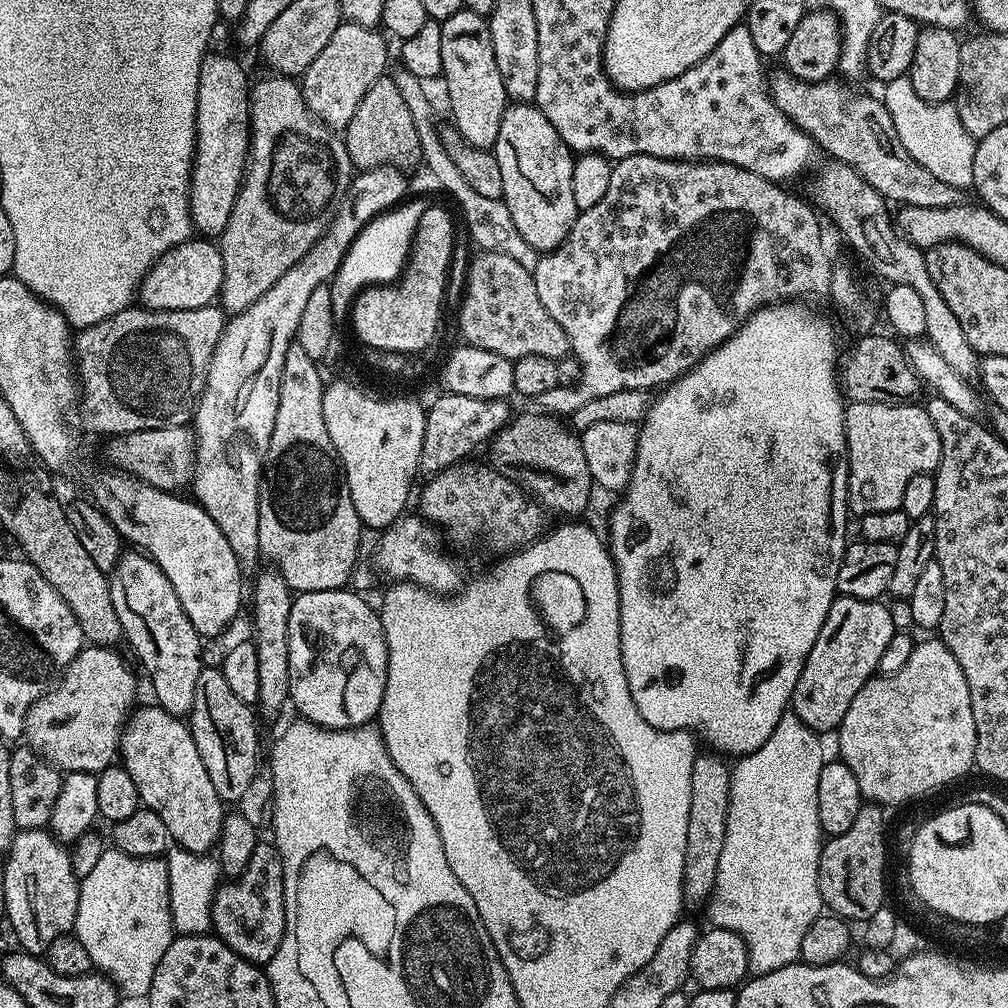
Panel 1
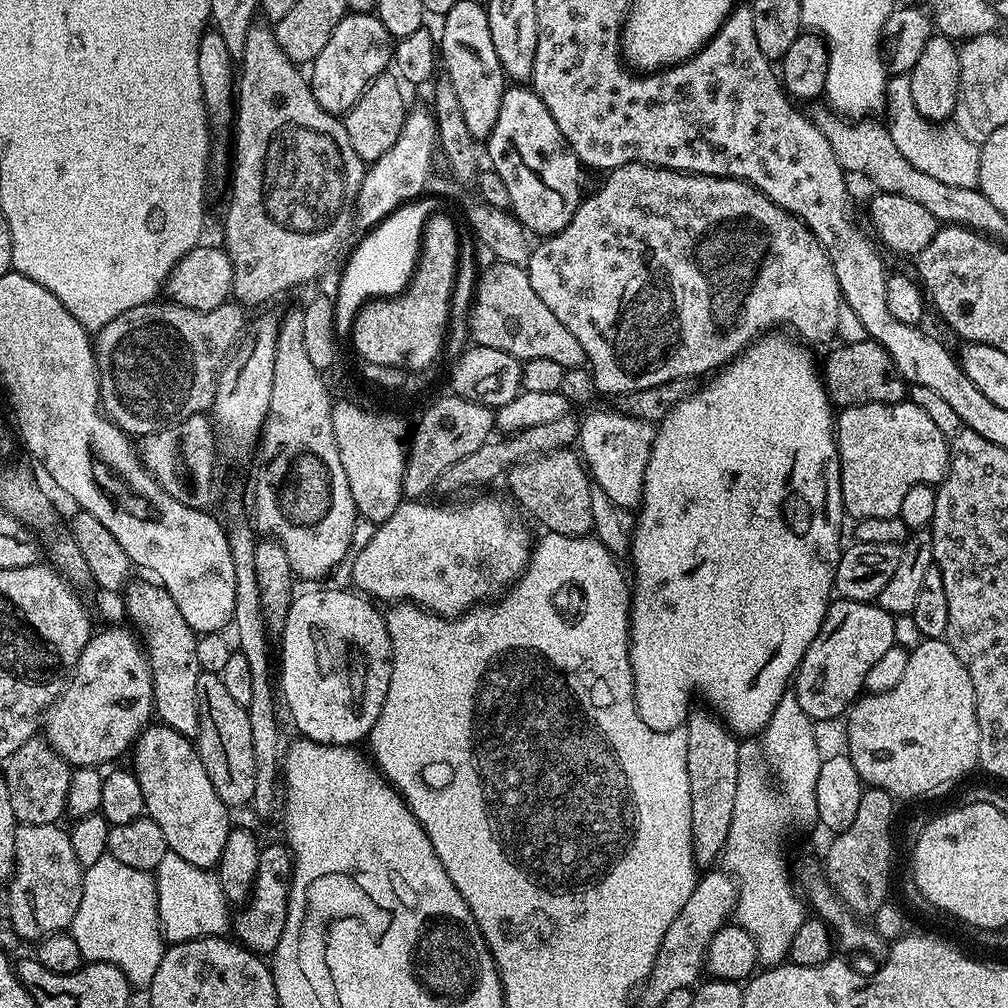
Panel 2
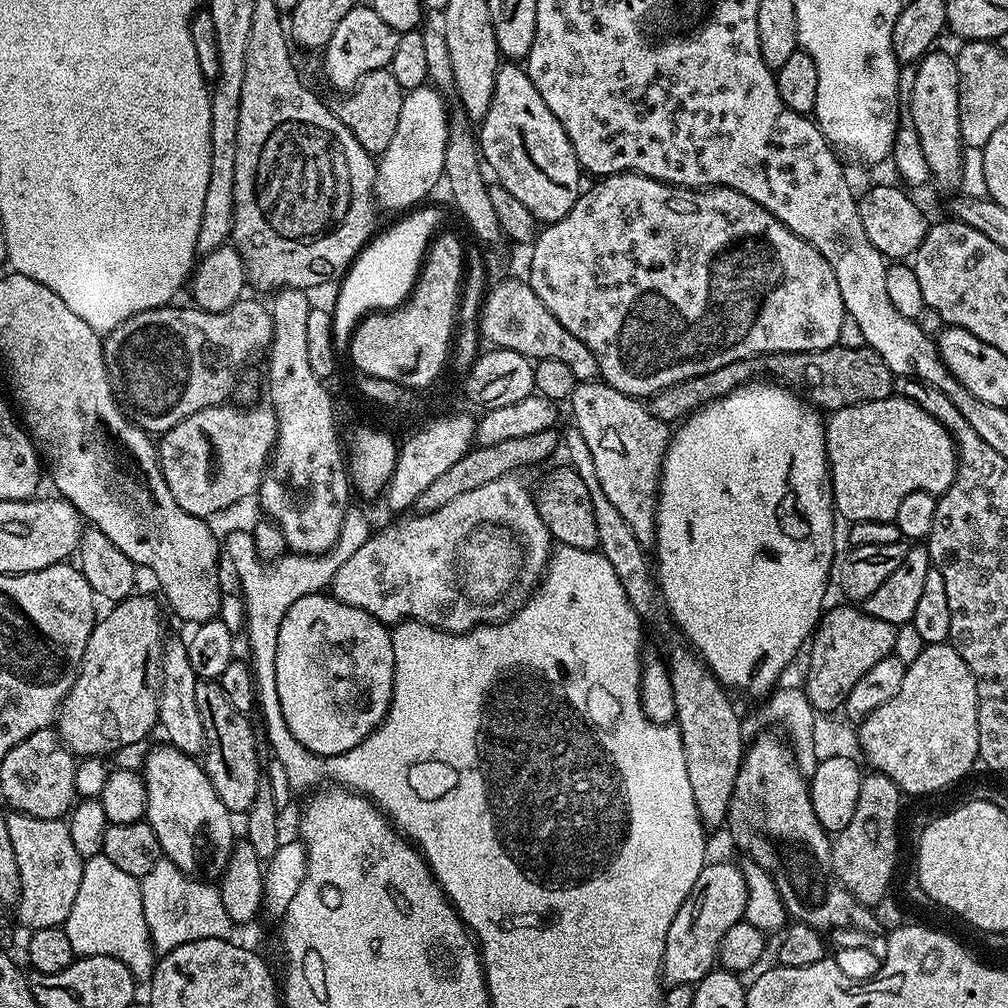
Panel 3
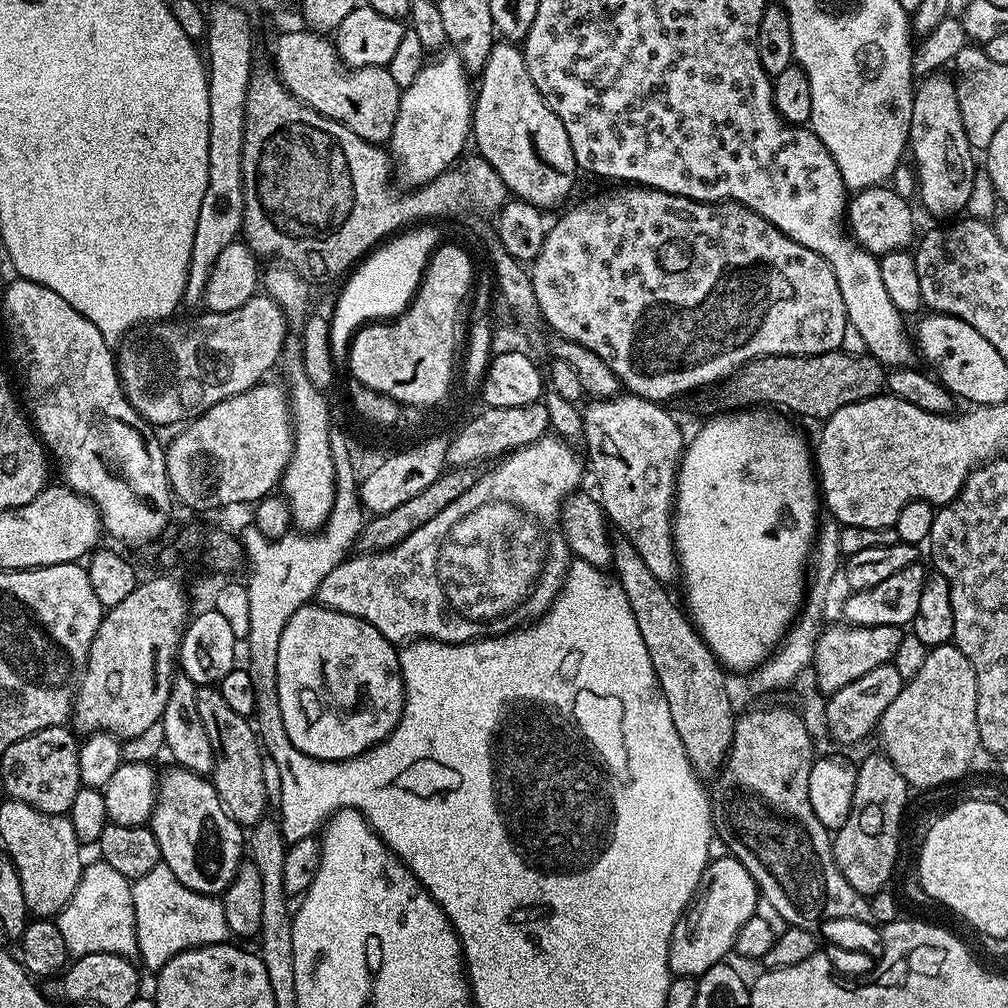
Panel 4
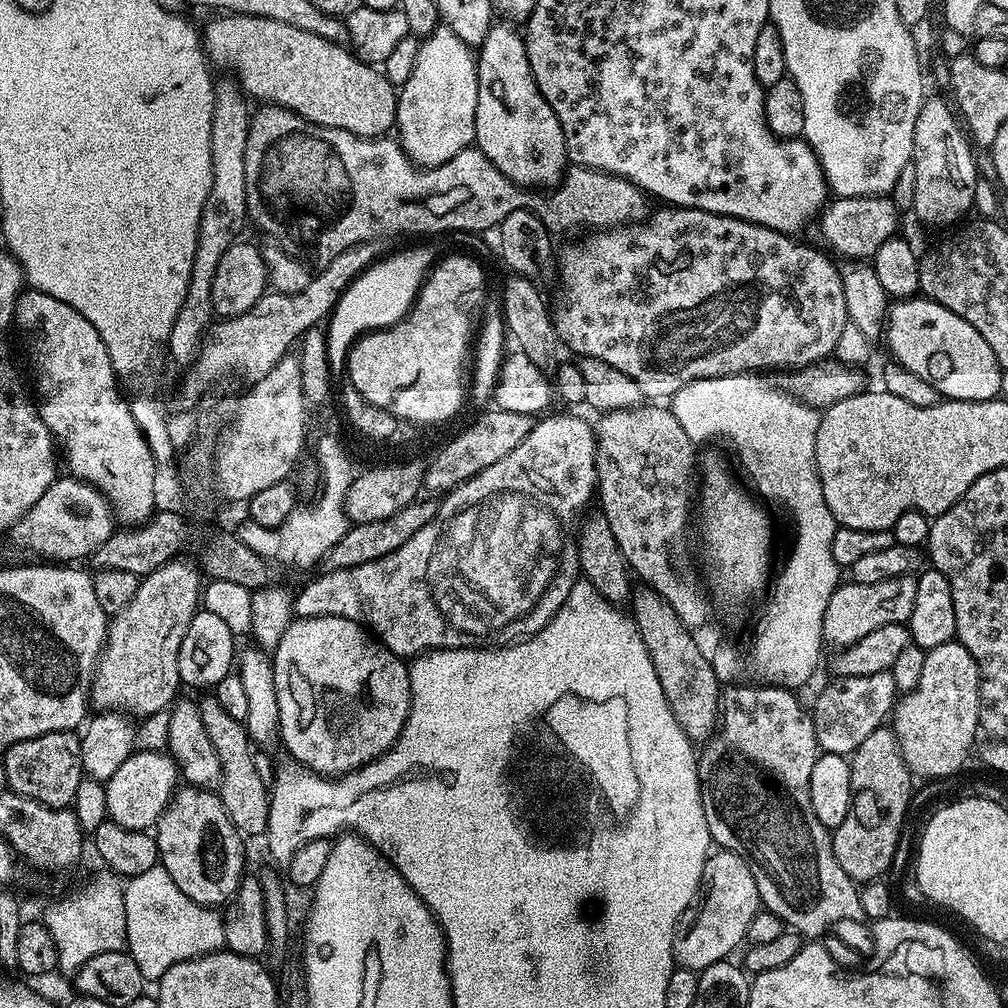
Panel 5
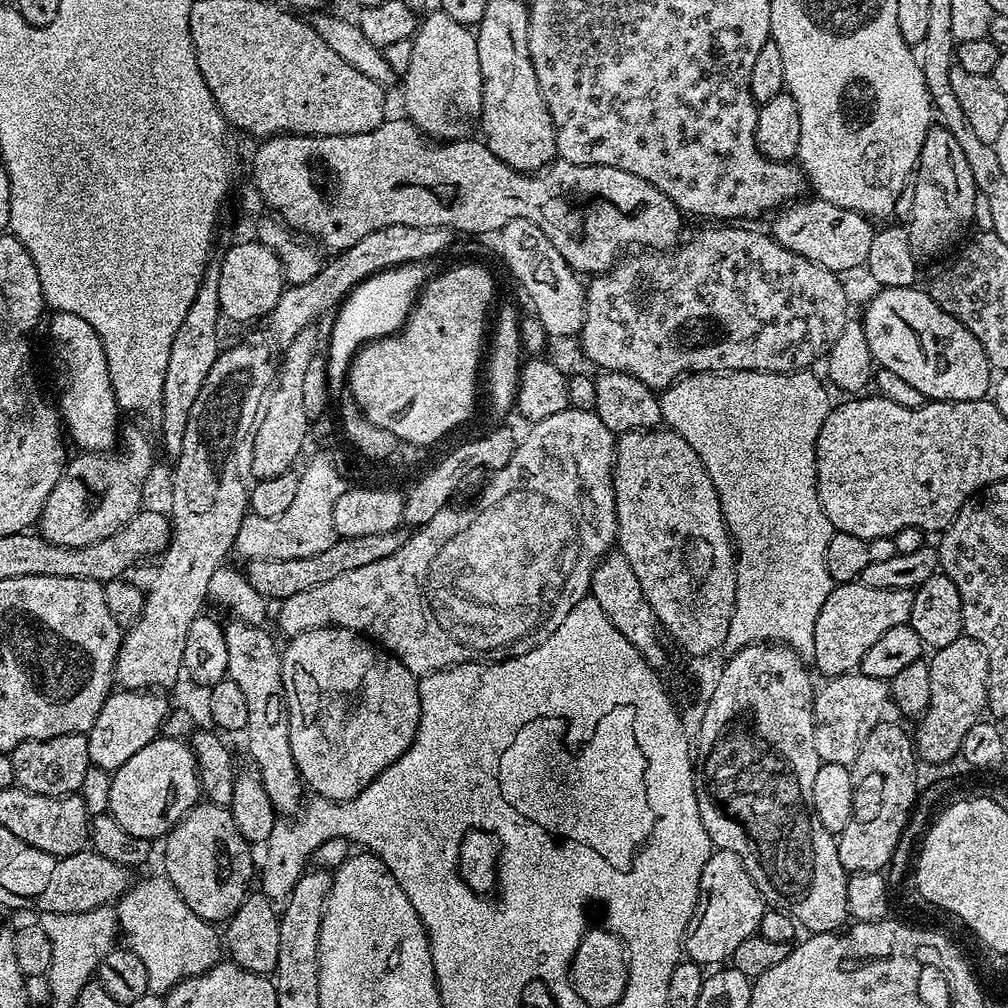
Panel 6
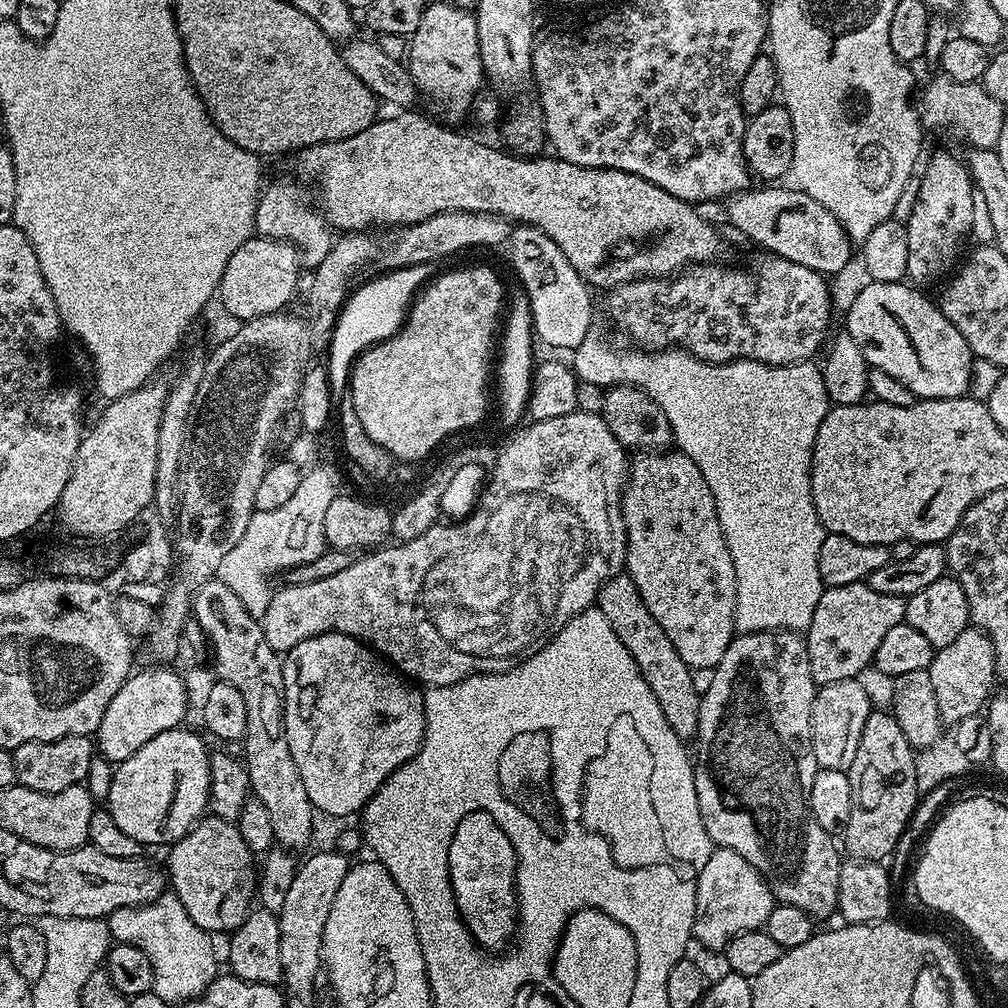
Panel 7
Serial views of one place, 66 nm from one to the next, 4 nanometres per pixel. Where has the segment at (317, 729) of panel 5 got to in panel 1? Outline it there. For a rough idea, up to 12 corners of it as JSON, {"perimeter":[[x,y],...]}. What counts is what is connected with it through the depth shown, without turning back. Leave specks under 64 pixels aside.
{"perimeter":[[344,588],[301,592],[291,707],[323,728],[380,715],[380,613]]}

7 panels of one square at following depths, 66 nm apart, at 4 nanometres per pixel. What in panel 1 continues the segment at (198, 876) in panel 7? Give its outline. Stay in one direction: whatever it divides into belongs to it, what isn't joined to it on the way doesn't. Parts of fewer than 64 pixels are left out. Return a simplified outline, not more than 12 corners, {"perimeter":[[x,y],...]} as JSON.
{"perimeter":[[137,707],[119,763],[177,845],[211,853],[226,815],[191,727]]}

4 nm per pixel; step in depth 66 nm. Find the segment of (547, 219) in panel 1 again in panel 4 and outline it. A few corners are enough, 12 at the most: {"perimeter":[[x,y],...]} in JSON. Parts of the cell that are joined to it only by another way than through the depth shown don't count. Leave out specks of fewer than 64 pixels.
{"perimeter":[[493,43],[475,151],[541,210],[578,177],[562,118],[523,51]]}

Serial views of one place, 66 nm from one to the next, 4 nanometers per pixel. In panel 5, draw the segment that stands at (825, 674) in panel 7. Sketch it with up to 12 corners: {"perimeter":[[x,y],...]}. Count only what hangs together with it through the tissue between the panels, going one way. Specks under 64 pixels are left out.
{"perimeter":[[916,576],[841,583],[822,618],[843,650],[874,630],[907,625]]}

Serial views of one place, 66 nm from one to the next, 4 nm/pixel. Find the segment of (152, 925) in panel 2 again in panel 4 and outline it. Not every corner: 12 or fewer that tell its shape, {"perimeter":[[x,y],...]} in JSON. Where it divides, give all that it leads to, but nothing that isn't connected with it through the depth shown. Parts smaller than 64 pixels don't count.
{"perimeter":[[85,863],[55,917],[73,957],[135,953],[132,884]]}

